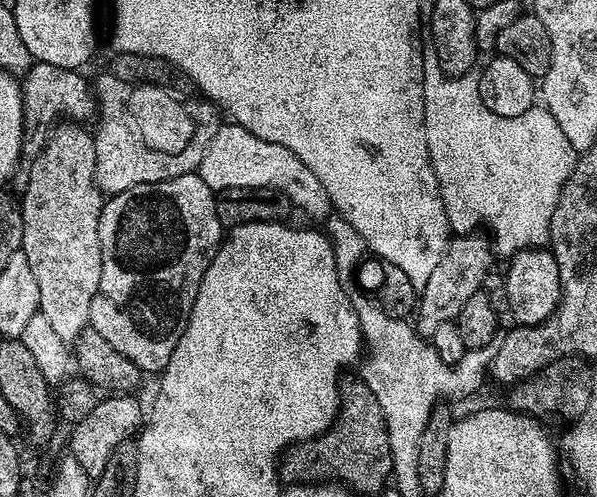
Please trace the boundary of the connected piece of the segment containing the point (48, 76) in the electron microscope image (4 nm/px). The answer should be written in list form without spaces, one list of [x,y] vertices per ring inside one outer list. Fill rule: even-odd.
[[[35,62],[26,71],[20,86],[22,88],[22,158],[26,163],[34,161],[49,139],[53,127],[59,122],[58,117],[68,118],[77,123],[88,123],[97,114],[97,100],[93,88],[87,83],[82,73],[77,70],[63,69],[48,62]]]

